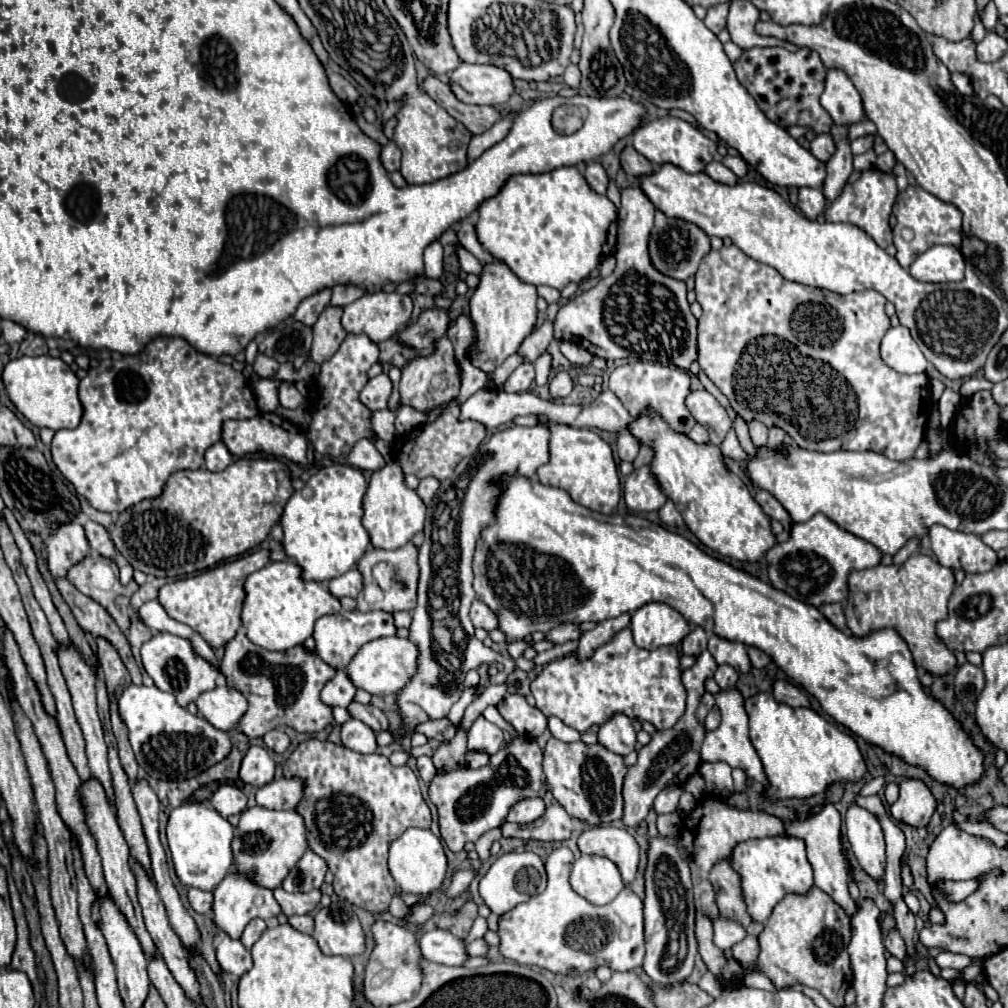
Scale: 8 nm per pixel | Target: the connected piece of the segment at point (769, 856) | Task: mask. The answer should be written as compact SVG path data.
M774 836L738 842L730 852L730 866L740 874L742 898L752 920L766 922L772 908L786 894L806 894L814 886L812 866L806 858L806 844L794 836Z

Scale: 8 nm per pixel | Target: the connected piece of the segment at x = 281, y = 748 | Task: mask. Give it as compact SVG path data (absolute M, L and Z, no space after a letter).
M270 730L270 732L266 732L264 734L264 742L266 742L266 746L270 750L274 750L278 754L286 752L286 748L290 746L290 740L288 740L288 736L282 730Z

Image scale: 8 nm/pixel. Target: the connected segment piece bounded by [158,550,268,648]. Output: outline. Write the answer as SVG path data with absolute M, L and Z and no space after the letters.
M258 550L258 552L246 554L242 558L236 558L232 562L224 562L206 572L200 572L196 576L174 580L160 588L158 602L172 620L188 624L212 648L226 646L240 628L240 610L242 610L242 602L246 596L242 590L244 580L254 570L260 570L266 562L268 562L268 550Z

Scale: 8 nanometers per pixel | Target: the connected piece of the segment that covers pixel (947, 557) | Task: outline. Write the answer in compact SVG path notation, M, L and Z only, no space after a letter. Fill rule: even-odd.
M934 524L928 530L928 538L932 544L932 552L946 568L962 568L964 572L988 572L998 562L996 552L986 546L976 534L958 530L954 532L946 526Z

